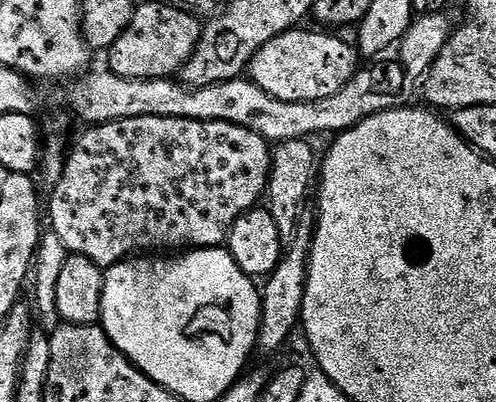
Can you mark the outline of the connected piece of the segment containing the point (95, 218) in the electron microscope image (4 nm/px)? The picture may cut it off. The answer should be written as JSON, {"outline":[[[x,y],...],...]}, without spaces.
{"outline":[[[131,117],[130,119],[122,119],[121,121],[111,121],[105,125],[94,125],[85,128],[85,133],[81,135],[76,141],[76,146],[71,146],[70,152],[67,154],[64,162],[64,170],[62,171],[62,179],[58,179],[56,185],[51,186],[50,193],[52,198],[47,198],[46,201],[46,217],[52,220],[50,225],[51,232],[56,233],[61,239],[69,254],[77,253],[86,259],[93,261],[95,265],[100,266],[101,269],[109,269],[111,265],[117,265],[120,261],[129,260],[133,255],[143,254],[145,251],[191,251],[193,249],[215,249],[223,246],[228,240],[228,232],[234,227],[236,220],[248,213],[250,210],[257,208],[261,204],[262,198],[268,191],[268,176],[272,170],[272,149],[270,142],[262,139],[262,135],[258,135],[254,131],[246,131],[246,127],[238,127],[234,123],[226,123],[225,121],[199,121],[198,119],[162,119],[161,117]]]}

